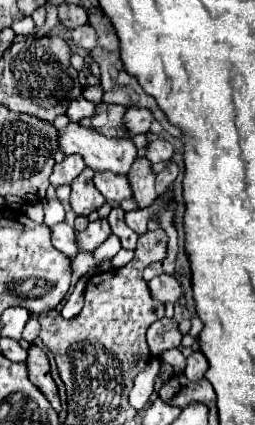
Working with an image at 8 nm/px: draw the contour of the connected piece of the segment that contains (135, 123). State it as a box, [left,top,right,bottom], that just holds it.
[124,107,154,137]

